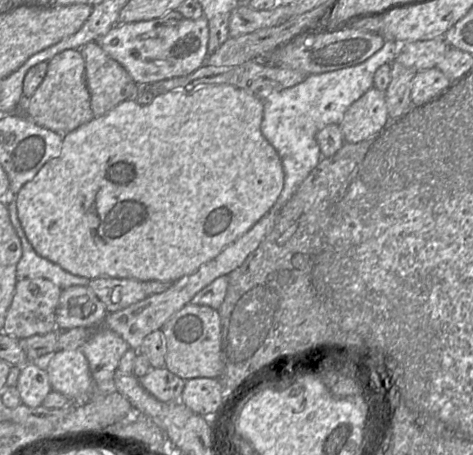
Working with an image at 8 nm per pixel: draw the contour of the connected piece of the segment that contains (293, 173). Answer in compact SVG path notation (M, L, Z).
M386 40L379 51L360 64L334 71L310 74L301 83L280 91L274 91L266 98L262 99L263 117L261 121L261 133L277 151L284 171L283 189L276 202L270 208L270 212L276 213L282 209L287 201L293 196L300 183L310 174L321 160L322 155L316 141L317 132L327 125L339 125L341 123L347 108L373 86L376 70L383 64L392 63L395 60L398 55L399 45L400 43L393 40Z

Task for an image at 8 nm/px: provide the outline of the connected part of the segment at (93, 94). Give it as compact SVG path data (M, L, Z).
M96 41L88 42L79 50L85 62L85 78L94 117L106 114L120 102L139 93L139 85Z

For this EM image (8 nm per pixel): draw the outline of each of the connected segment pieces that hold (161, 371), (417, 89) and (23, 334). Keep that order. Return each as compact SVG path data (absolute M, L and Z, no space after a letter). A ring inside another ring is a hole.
M166 367L152 368L138 379L143 388L161 402L179 402L186 381Z
M438 68L417 71L411 81L411 102L414 107L422 106L444 94L452 81Z
M44 278L22 279L16 283L14 297L7 311L3 333L24 339L44 335L56 329L56 309L62 289Z

